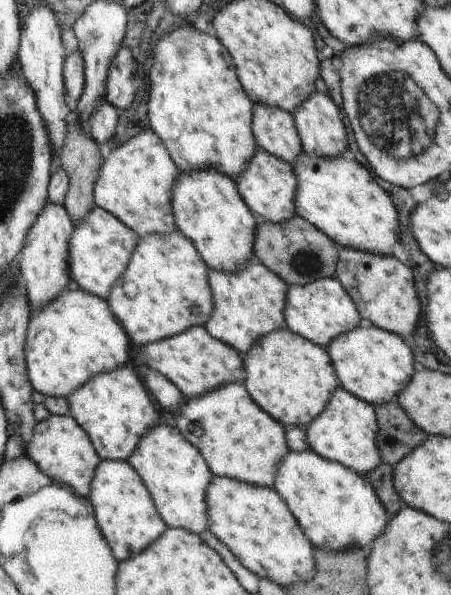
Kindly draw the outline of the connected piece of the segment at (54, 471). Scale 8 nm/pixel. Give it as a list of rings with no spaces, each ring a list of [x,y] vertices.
[[[51,416],[36,424],[25,453],[52,480],[69,485],[78,496],[88,498],[90,483],[101,461],[85,430],[70,416]]]

